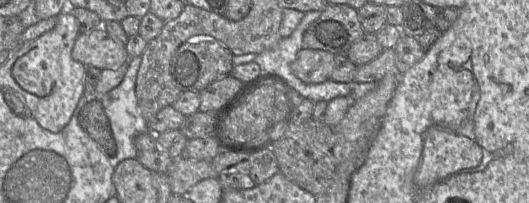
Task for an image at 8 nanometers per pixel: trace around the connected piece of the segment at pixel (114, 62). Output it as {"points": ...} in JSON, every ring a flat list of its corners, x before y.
{"points":[[103,26,79,34,72,49,72,58,101,70,118,68,128,64,130,59,125,45,114,39]]}

